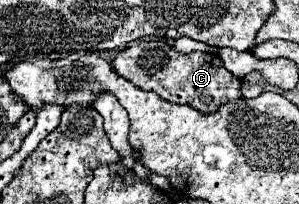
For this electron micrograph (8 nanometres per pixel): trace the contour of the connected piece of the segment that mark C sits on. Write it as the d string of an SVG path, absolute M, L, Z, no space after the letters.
M151 38L139 40L115 54L111 60L115 72L133 82L141 90L155 92L167 102L189 104L199 112L215 112L219 106L241 98L241 80L225 70L221 58L211 52L177 52L167 40Z

